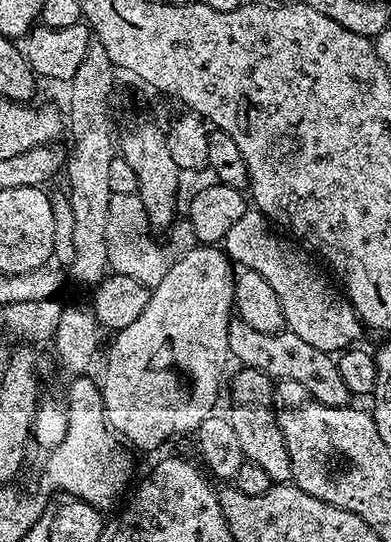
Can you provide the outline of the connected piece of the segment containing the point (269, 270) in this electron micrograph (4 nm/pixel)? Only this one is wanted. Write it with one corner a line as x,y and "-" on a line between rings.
247,209
242,213
242,217
226,232
222,250
233,264
266,277
274,293
278,293
278,301
282,301
287,330
298,333
298,337
314,345
314,349
340,353
359,340
356,338
362,332
360,316
352,308
347,294
312,264
313,256
303,246
281,234
260,211

